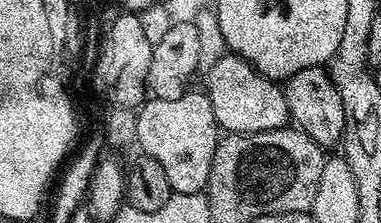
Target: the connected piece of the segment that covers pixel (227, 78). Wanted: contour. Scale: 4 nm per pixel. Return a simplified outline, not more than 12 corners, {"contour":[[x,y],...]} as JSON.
{"contour":[[226,52],[206,72],[221,131],[289,125],[283,89]]}

